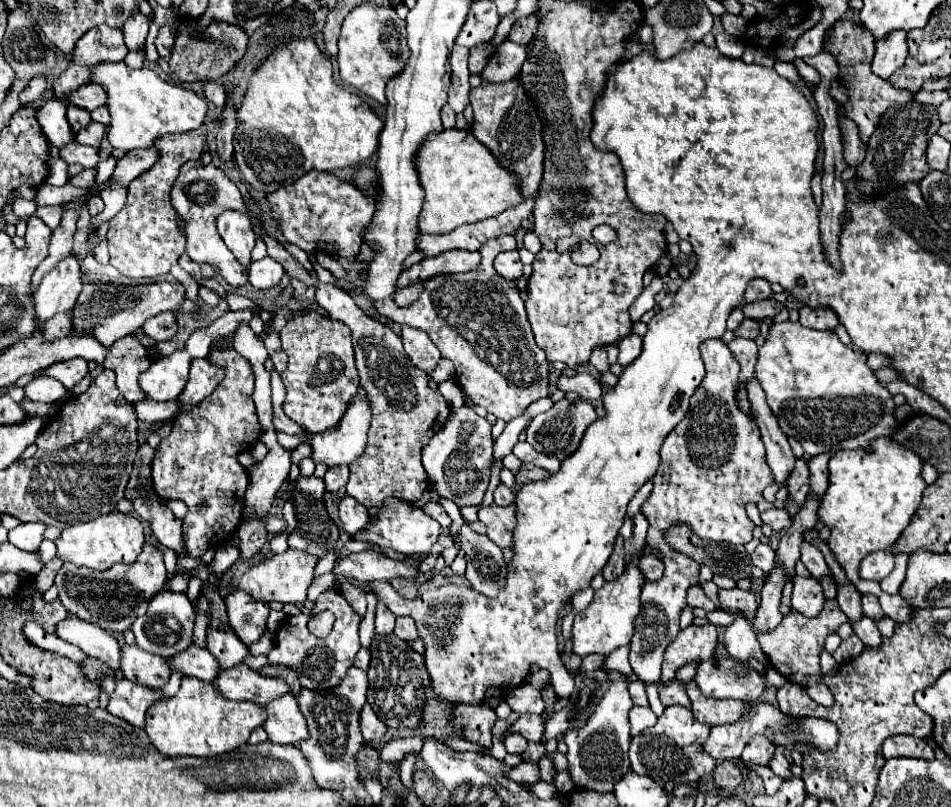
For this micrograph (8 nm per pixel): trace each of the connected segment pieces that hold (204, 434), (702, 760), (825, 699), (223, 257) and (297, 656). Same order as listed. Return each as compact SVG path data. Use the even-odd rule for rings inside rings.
M211 349L205 357L219 367L225 367L225 379L215 387L215 391L203 399L195 409L189 413L181 413L173 421L173 431L169 437L161 439L161 445L155 451L153 459L153 487L157 495L165 499L181 499L187 505L187 515L183 519L183 533L187 553L191 557L201 557L211 545L221 545L229 541L233 531L243 519L243 495L249 483L247 469L239 463L237 455L253 447L261 437L261 425L257 419L257 409L251 399L253 393L253 369L245 359L237 355L233 349Z
M671 705L663 711L663 715L657 719L657 723L649 731L643 731L641 735L631 739L631 747L629 747L631 771L637 771L637 775L649 775L651 779L655 779L655 783L661 783L661 787L693 785L701 777L713 773L715 765L717 765L717 761L711 755L705 755L705 751L703 751L707 737L709 737L709 727L705 727L703 723L697 723L697 719L693 719L693 713L689 709L685 709L681 705Z
M829 599L823 607L823 611L813 617L813 619L805 619L805 615L801 615L799 611L795 611L795 615L785 615L783 623L773 630L773 633L765 633L759 635L759 643L761 649L765 651L765 655L769 657L771 665L791 683L801 685L807 695L825 707L833 705L833 695L829 691L829 687L825 687L825 683L821 683L821 667L819 667L819 655L825 649L825 639L835 633L839 629L839 625L847 623L849 619L845 619L845 615L841 615L841 607L837 607L837 599Z
M191 159L183 163L181 173L173 185L171 205L175 207L177 215L185 221L185 239L187 239L185 253L197 263L215 263L221 269L223 279L233 287L247 283L247 269L241 267L241 263L237 263L235 255L225 247L223 239L217 235L217 229L215 229L215 219L223 211L227 209L243 211L243 199L237 185L215 165L205 167L201 165L199 159Z
M335 589L319 595L319 599L315 601L315 607L311 609L311 615L301 613L295 617L287 617L277 631L277 645L273 647L273 651L267 657L269 657L271 665L283 665L283 667L289 667L291 671L295 671L303 689L313 689L313 691L325 689L327 691L329 687L337 687L337 683L341 683L347 669L353 665L357 651L361 649L359 635L357 635L361 617L353 611L353 607L345 601L345 597ZM325 609L329 609L335 615L335 625L333 625L333 631L325 639L319 639L309 633L307 623L309 623L311 615L325 611Z

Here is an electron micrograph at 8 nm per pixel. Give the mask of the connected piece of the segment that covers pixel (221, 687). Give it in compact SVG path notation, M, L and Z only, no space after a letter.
M239 663L231 669L219 669L217 677L213 679L213 687L225 699L253 701L259 705L265 705L267 701L289 691L283 679L263 677L257 671L245 667L245 663Z

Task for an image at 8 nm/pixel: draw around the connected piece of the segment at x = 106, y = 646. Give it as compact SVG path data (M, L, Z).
M67 615L65 621L61 621L55 627L55 633L61 639L83 649L89 657L97 657L97 659L105 661L109 667L119 669L119 657L121 657L119 645L105 629L101 629L93 623L85 623L81 619L77 619L75 615Z

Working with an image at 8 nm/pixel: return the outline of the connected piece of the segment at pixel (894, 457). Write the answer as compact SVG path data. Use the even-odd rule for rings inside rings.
M889 437L873 439L869 445L871 453L867 449L837 451L829 459L829 489L819 505L819 519L831 527L829 547L857 589L865 583L857 575L861 559L873 551L889 549L897 541L927 487L921 477L923 463L917 453L907 451L907 447L893 443Z

